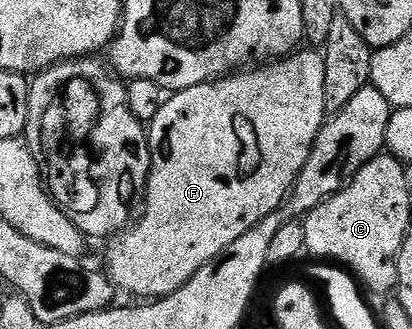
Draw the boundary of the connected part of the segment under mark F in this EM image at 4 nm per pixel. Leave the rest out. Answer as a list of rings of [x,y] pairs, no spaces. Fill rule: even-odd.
[[[317,49],[305,50],[256,69],[188,87],[166,98],[147,127],[151,169],[143,210],[132,226],[108,240],[105,251],[103,267],[118,292],[138,295],[141,301],[175,293],[231,241],[243,237],[247,229],[259,225],[263,217],[275,213],[288,199],[303,165],[307,165],[315,137],[327,122],[323,97],[325,56]]]

